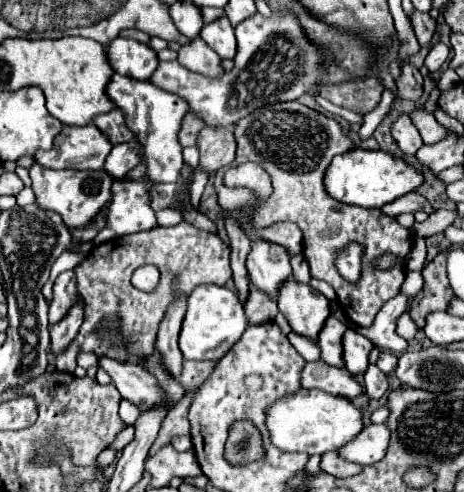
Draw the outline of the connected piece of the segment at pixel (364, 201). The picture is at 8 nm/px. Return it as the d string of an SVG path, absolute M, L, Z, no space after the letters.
M350 150L332 160L326 170L324 186L332 198L346 204L356 204L364 208L380 208L408 192L414 192L424 182L422 172L418 172L412 164L402 158L384 152L384 150Z

